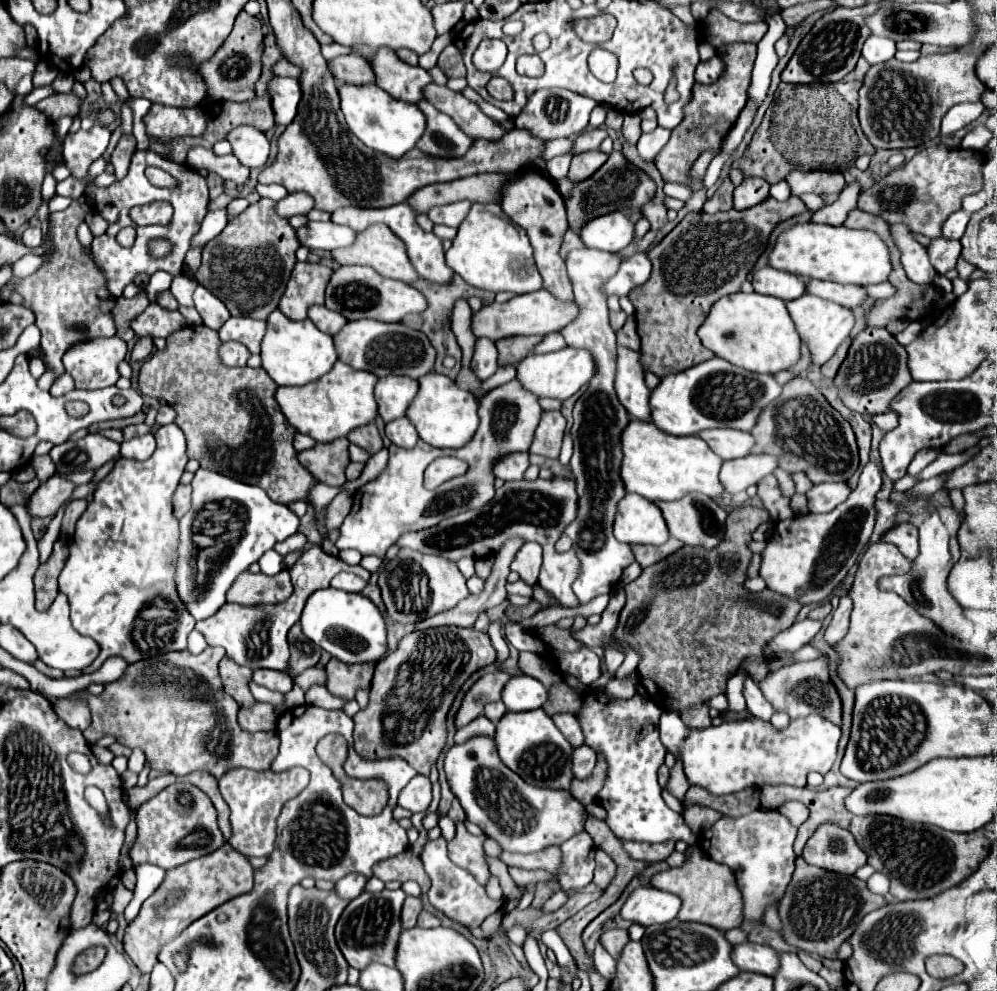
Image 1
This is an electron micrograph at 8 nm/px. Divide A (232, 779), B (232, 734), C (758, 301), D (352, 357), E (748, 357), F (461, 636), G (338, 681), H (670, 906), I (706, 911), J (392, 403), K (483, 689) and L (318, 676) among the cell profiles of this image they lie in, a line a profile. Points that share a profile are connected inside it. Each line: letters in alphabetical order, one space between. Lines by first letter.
A
B
C E
D
F
G
H
I
J
K
L

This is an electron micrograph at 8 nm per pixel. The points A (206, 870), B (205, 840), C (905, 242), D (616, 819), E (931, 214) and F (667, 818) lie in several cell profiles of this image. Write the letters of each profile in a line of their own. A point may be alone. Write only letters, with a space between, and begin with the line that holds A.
A
B
C
D F
E

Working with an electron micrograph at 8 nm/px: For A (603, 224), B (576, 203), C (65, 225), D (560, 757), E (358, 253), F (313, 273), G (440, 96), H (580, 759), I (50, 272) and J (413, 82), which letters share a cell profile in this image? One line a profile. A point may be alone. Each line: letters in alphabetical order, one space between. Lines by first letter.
A
B
C I
D
E
F
G
H
J

